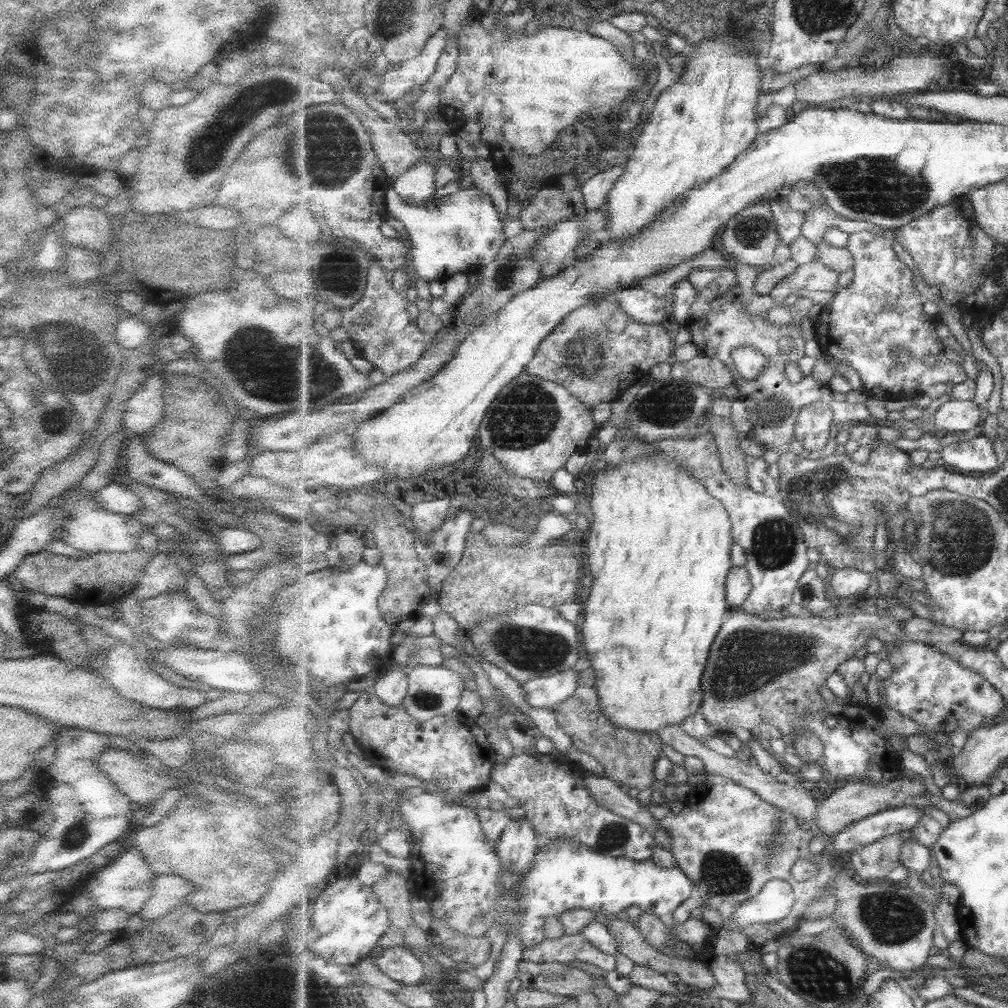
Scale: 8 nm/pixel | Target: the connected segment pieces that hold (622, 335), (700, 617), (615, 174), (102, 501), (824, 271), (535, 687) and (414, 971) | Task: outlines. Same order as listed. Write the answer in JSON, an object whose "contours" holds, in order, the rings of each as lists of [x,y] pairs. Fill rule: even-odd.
{"contours":[[[[604,297],[601,302],[589,303],[567,315],[539,345],[537,354],[525,371],[537,378],[561,384],[585,405],[595,406],[616,401],[627,389],[642,382],[655,366],[671,358],[674,352],[671,353],[671,346],[673,340],[662,324],[641,324],[623,312],[616,299]]],[[[658,451],[651,457],[641,457],[635,461],[621,463],[615,469],[605,468],[593,480],[593,493],[590,506],[594,517],[591,533],[587,542],[588,565],[592,574],[590,595],[582,605],[578,627],[582,633],[582,648],[584,657],[590,659],[590,666],[597,676],[598,695],[601,696],[602,712],[619,728],[637,732],[659,733],[668,726],[681,726],[690,716],[700,712],[703,702],[702,679],[710,650],[718,632],[722,628],[730,604],[726,597],[726,580],[733,568],[731,564],[731,546],[734,542],[734,527],[730,513],[725,504],[707,492],[703,481],[687,469],[681,469],[675,463],[675,458]]],[[[623,166],[610,168],[599,172],[583,184],[581,191],[585,200],[585,207],[588,210],[605,210],[607,208],[609,191],[613,188],[615,181],[622,175],[623,171]]],[[[110,483],[97,490],[92,499],[104,509],[119,513],[135,515],[142,502],[139,496],[120,483]]],[[[813,261],[809,264],[798,265],[795,274],[784,278],[771,292],[777,303],[781,304],[789,294],[796,294],[799,289],[814,291],[836,291],[839,287],[839,273],[831,270],[824,262]]],[[[569,669],[522,683],[526,701],[533,708],[556,708],[578,691],[579,673]]],[[[406,946],[389,948],[377,958],[376,965],[393,980],[404,985],[418,985],[427,978],[425,963]]]]}

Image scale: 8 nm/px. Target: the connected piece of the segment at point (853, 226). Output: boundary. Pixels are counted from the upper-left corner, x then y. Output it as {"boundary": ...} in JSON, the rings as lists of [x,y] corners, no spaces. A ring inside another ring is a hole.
{"boundary":[[[823,202],[823,206],[815,206],[804,212],[806,216],[805,224],[802,228],[802,235],[814,242],[817,246],[823,241],[823,236],[831,230],[837,228],[849,234],[849,236],[859,231],[869,231],[874,229],[872,223],[867,221],[849,220],[831,209],[827,202]]]}

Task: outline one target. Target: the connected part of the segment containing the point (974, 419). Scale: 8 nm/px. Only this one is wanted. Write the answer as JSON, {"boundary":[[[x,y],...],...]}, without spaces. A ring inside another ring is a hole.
{"boundary":[[[950,400],[942,404],[931,420],[939,434],[973,430],[981,423],[983,408],[974,400]]]}

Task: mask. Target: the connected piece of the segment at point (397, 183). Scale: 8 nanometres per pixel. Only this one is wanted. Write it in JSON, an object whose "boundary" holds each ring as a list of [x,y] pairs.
{"boundary":[[[426,159],[422,163],[416,163],[406,173],[395,178],[393,183],[394,189],[409,203],[415,206],[430,205],[432,198],[437,192],[437,182],[435,174],[437,174],[438,163],[430,159]]]}

